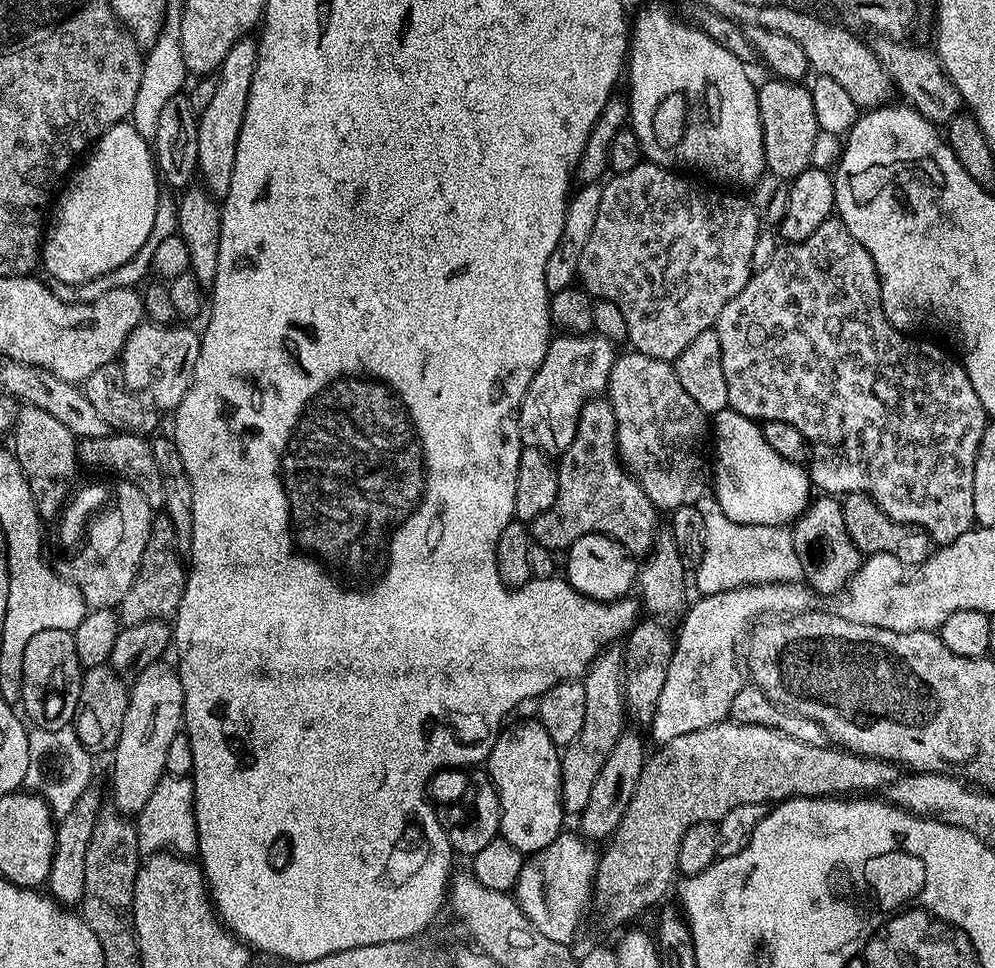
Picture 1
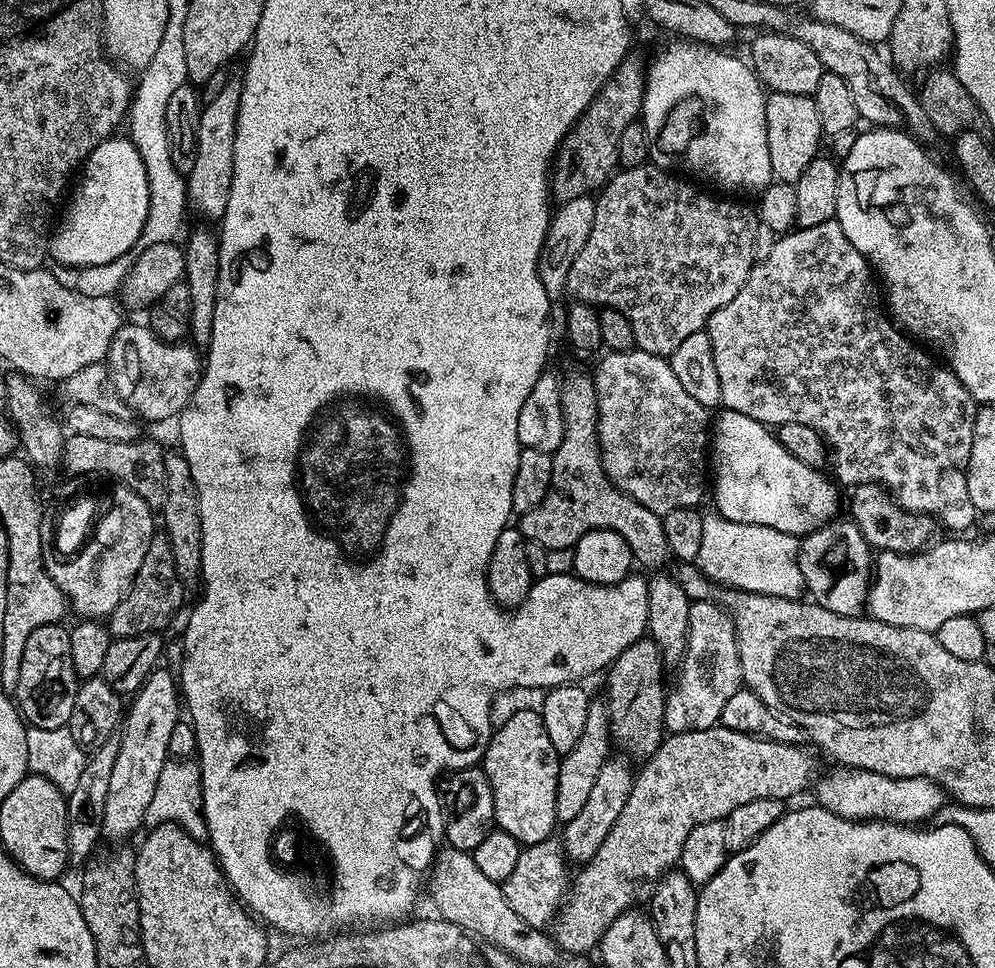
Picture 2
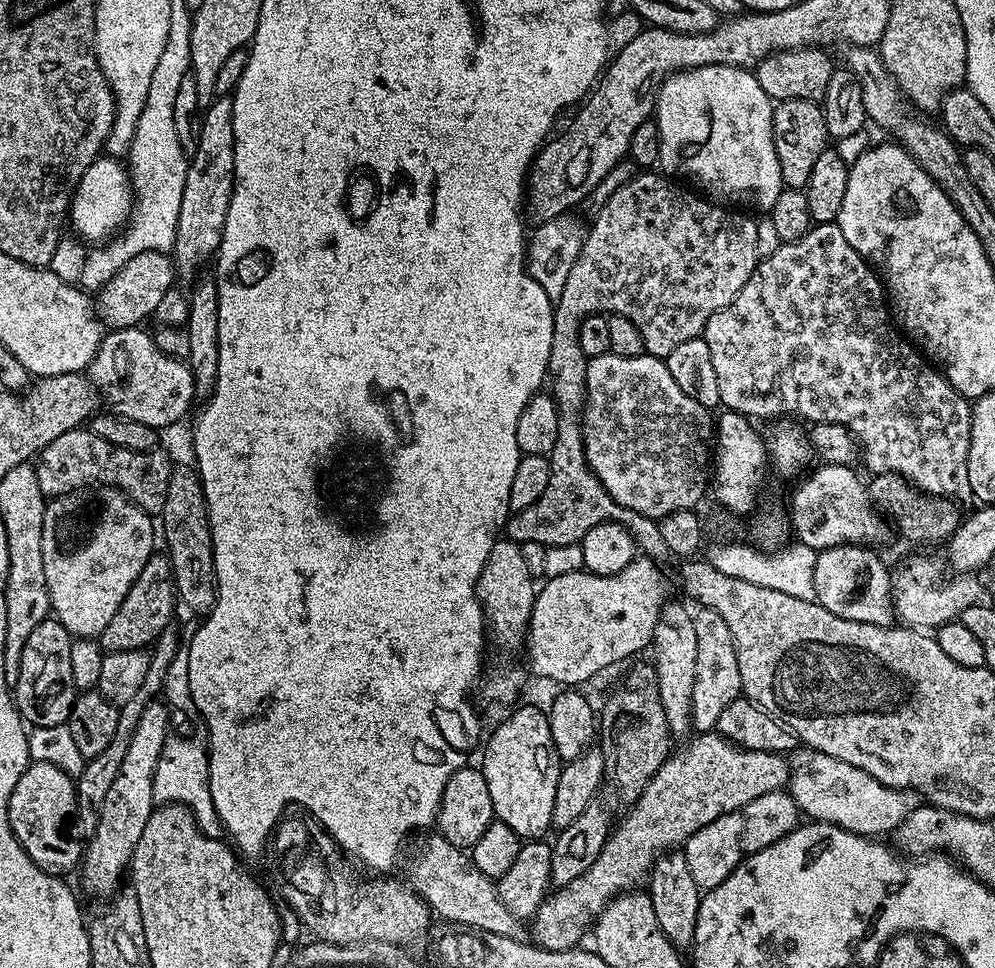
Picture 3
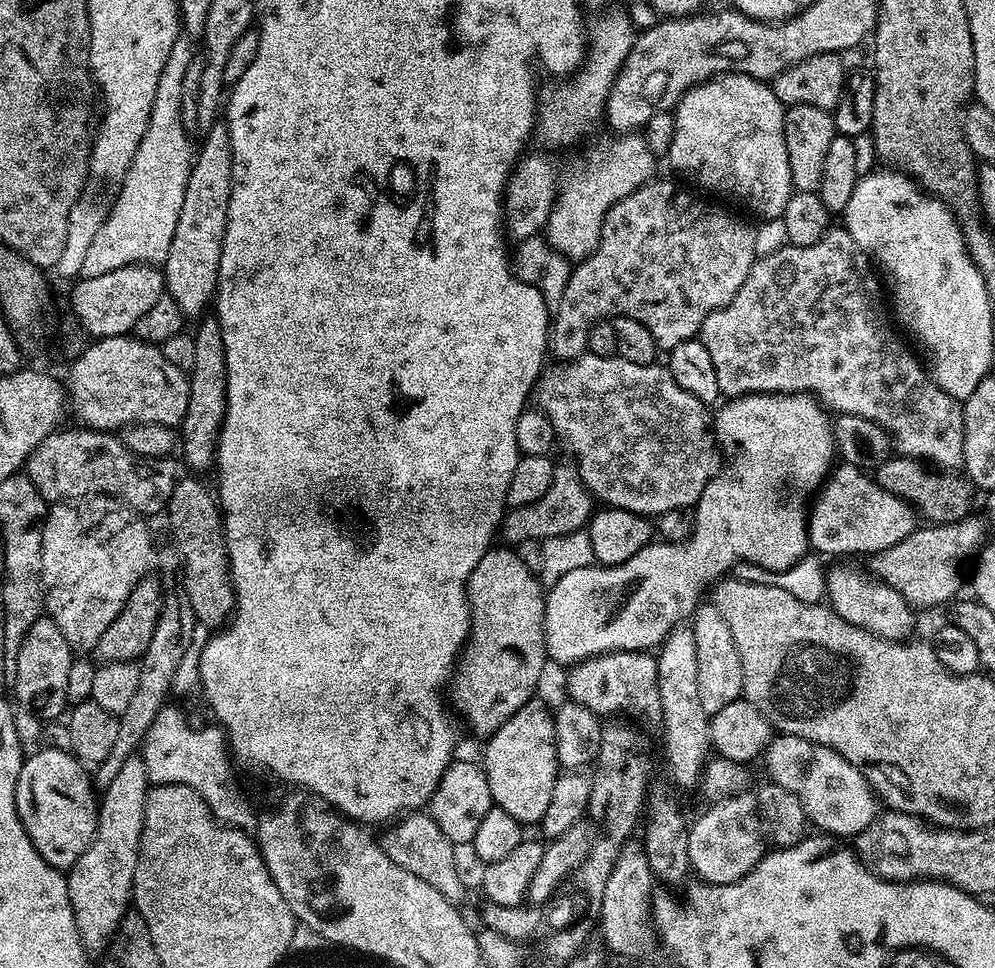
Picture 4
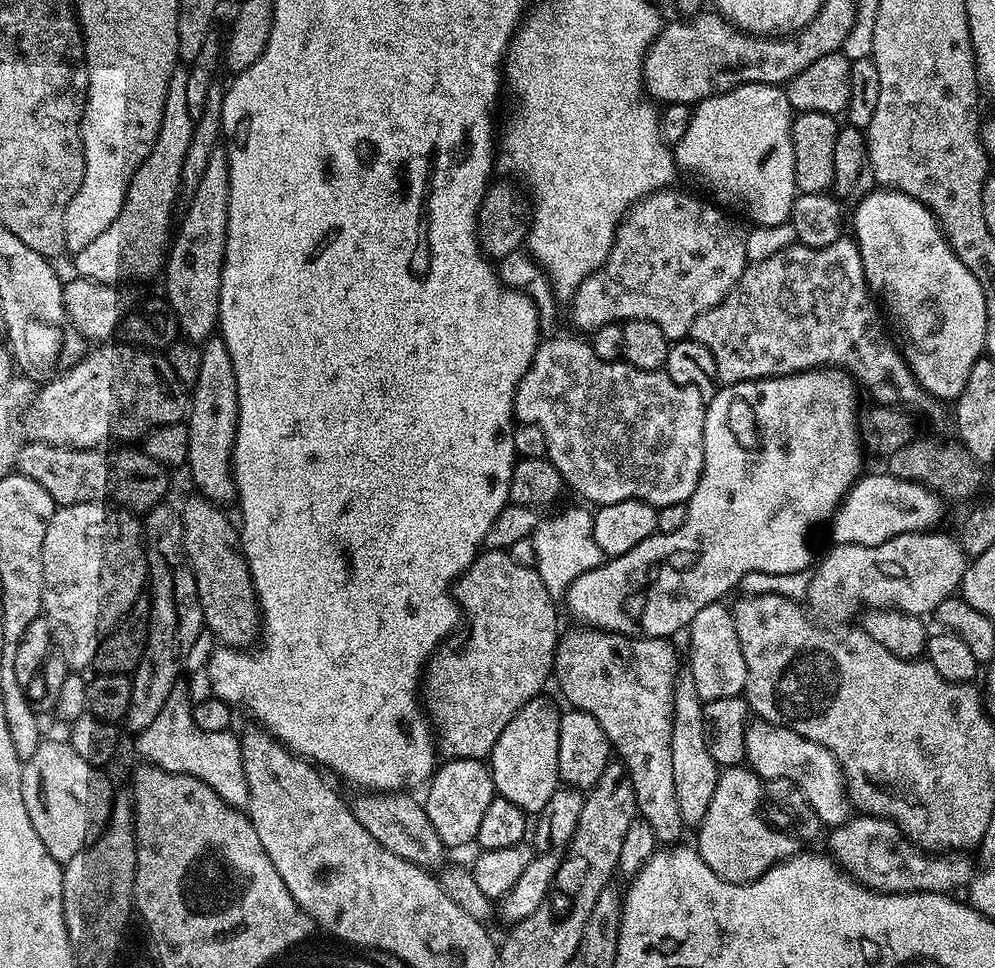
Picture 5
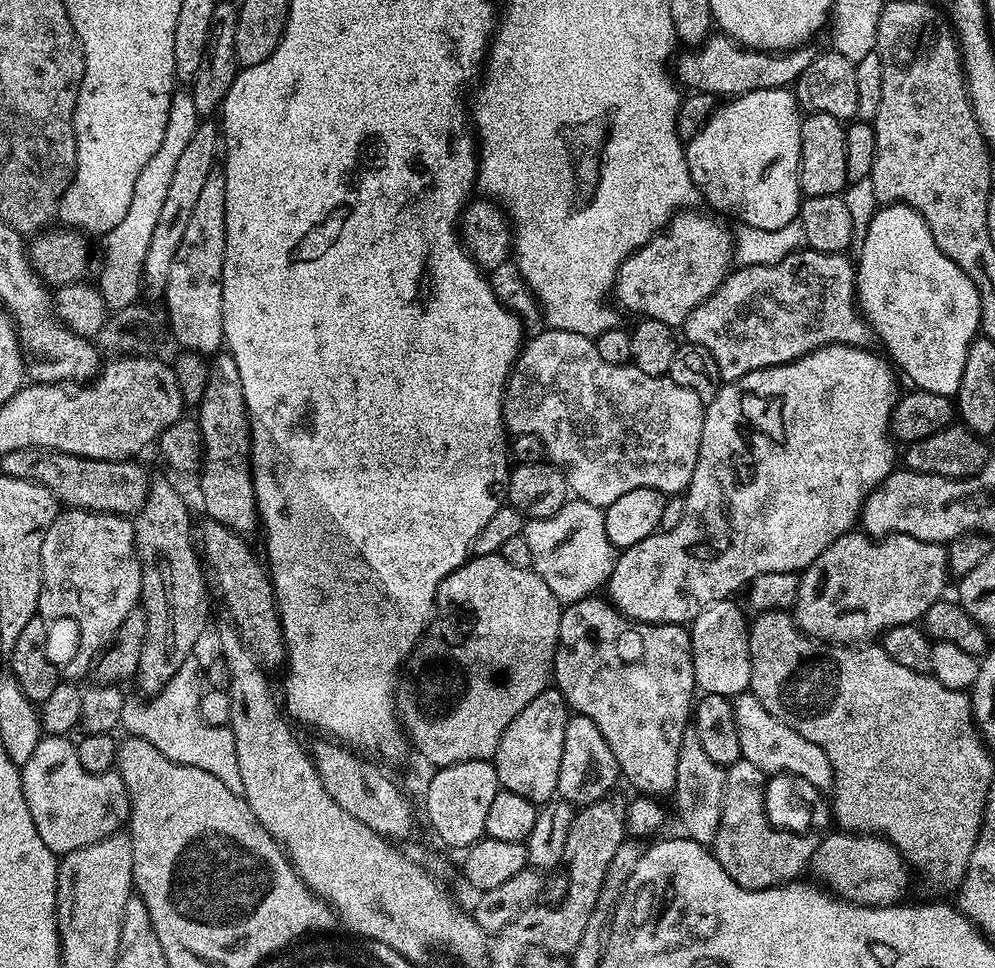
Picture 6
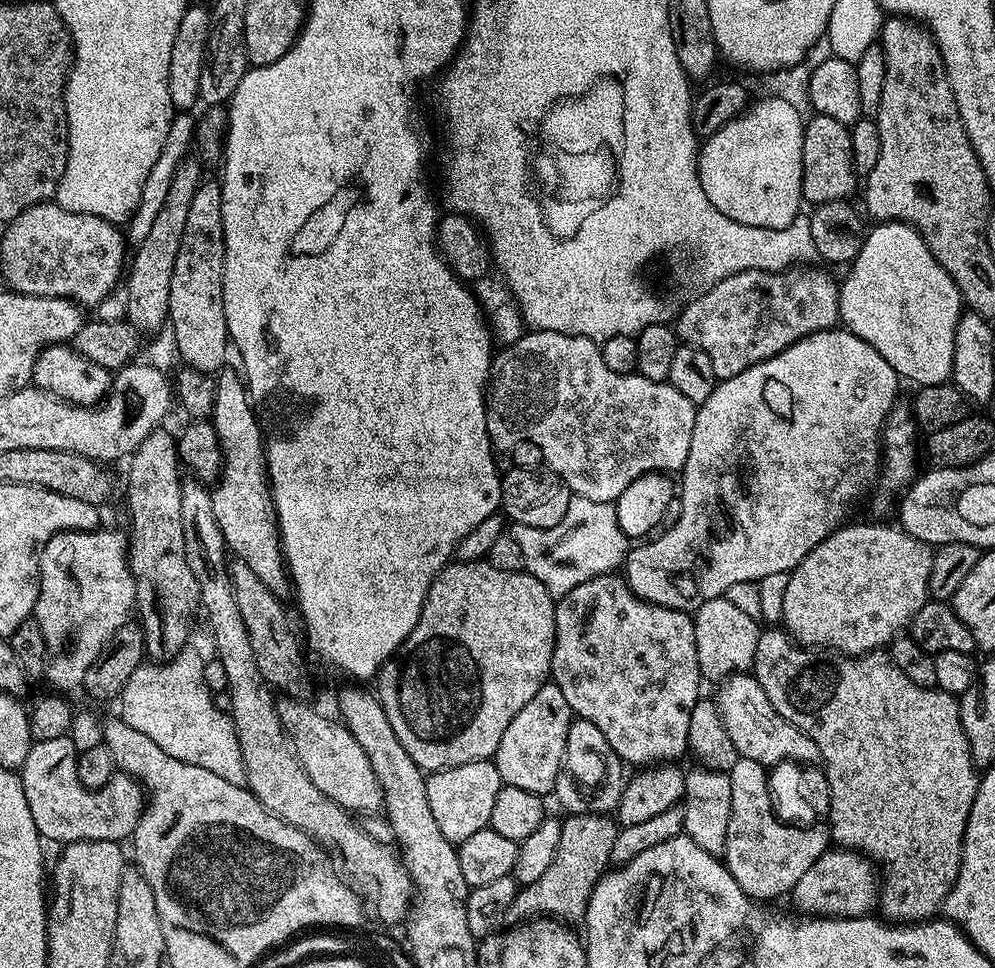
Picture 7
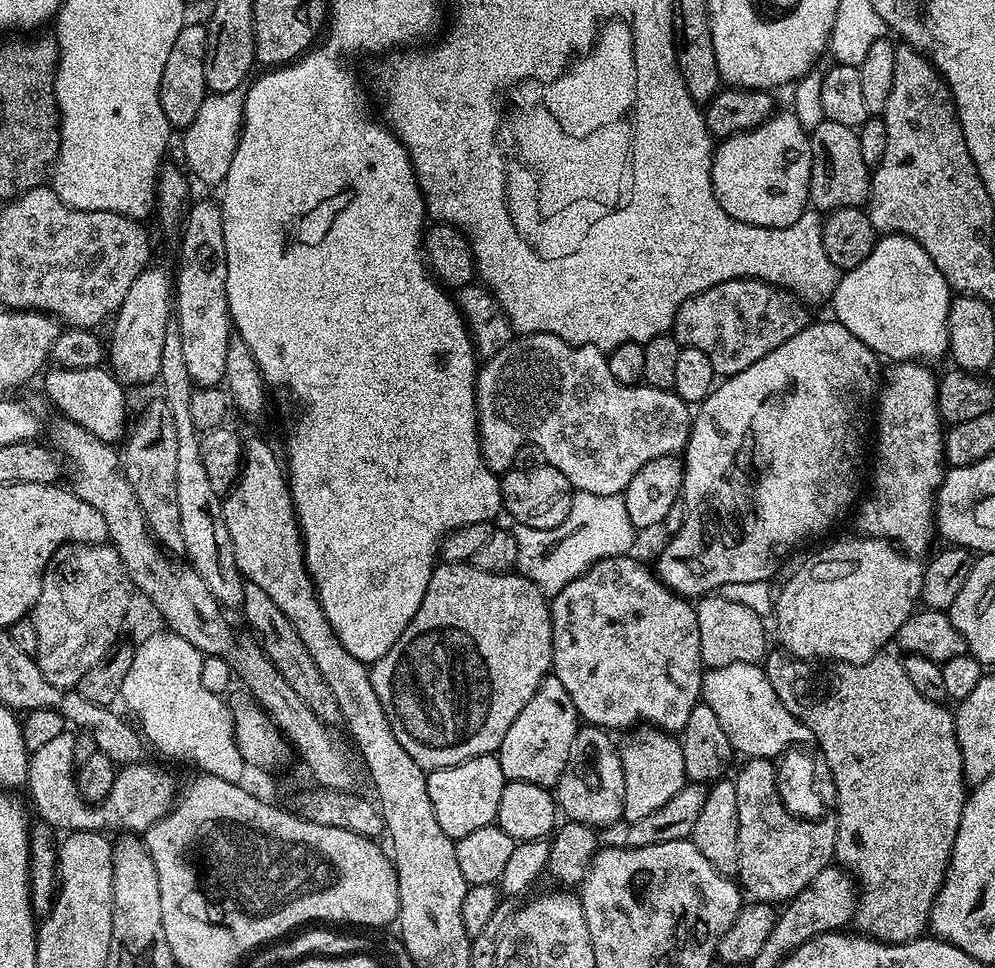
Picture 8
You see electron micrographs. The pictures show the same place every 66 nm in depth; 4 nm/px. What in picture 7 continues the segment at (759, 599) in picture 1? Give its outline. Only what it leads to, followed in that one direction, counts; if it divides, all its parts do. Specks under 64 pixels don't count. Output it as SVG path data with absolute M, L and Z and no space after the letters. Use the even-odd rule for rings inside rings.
M732 598L706 602L695 609L694 642L698 650L698 666L701 677L708 676L715 682L749 671L754 662L754 650L758 650L758 638L762 631L757 617L751 611L743 612Z

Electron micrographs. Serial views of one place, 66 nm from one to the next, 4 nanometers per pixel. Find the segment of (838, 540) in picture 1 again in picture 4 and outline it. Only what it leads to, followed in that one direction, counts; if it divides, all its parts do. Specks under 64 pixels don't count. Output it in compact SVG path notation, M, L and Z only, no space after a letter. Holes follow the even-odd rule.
M853 563L837 564L840 565L834 567L831 565L825 575L826 598L832 610L844 621L883 640L907 641L915 633L912 631L916 628L917 613L911 604L904 601L902 594L898 594L898 590L894 590L865 569L862 571L850 565Z

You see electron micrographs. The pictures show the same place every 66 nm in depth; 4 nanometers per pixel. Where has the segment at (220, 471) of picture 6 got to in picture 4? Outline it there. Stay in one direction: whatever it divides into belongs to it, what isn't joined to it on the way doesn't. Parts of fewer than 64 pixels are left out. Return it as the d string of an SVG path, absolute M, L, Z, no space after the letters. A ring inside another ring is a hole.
M205 315L197 324L200 325L191 333L194 338L194 366L188 376L188 405L182 421L182 452L184 448L184 460L193 468L189 469L193 473L204 474L200 472L206 471L207 468L209 471L216 463L216 439L220 436L226 414L226 346L222 342L222 326L215 315Z

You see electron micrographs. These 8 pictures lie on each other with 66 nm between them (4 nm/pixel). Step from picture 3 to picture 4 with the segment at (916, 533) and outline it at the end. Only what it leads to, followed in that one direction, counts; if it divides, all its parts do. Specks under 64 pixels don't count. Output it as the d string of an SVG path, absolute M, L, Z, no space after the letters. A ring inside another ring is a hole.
M899 454L889 455L881 464L875 465L874 479L882 490L890 490L890 494L903 496L918 509L929 525L953 524L964 519L973 511L972 495L974 489L971 480L960 474L949 474L944 470L933 470L927 463L912 459L911 456Z

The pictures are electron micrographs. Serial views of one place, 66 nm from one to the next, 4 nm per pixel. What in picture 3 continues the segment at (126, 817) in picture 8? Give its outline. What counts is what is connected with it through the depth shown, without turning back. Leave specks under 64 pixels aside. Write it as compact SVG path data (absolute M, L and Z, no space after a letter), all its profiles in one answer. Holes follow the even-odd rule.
M35 761L29 763L28 768L18 778L18 786L10 794L8 803L8 821L14 832L14 838L30 854L30 858L42 870L50 874L64 878L68 871L75 869L82 859L82 844L79 839L74 838L70 831L70 821L76 810L76 786L73 777L65 773L58 765L52 765L46 761Z

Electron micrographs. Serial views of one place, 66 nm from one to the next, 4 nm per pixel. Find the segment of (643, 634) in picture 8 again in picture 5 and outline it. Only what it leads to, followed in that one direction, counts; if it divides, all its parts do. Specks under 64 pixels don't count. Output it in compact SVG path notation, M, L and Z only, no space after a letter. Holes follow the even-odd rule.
M576 626L573 632L559 637L554 661L554 680L560 683L561 694L575 711L590 714L602 726L602 734L606 734L634 786L639 817L652 827L657 841L664 846L675 845L680 831L686 828L678 810L670 755L674 686L682 664L672 643L663 636L633 638Z

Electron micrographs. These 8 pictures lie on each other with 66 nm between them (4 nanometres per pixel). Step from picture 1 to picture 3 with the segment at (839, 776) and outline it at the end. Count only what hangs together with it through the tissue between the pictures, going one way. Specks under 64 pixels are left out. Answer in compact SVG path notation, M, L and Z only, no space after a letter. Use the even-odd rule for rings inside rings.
M713 730L702 732L691 737L692 744L684 749L673 751L666 762L650 778L650 782L642 790L642 794L627 809L624 817L608 834L608 840L602 846L602 854L594 858L594 866L586 870L586 874L578 874L574 882L566 882L566 886L549 891L544 897L542 906L538 906L535 916L530 921L531 939L546 951L570 951L575 949L580 939L602 914L602 910L617 894L635 889L643 885L652 870L652 864L666 851L679 849L702 826L714 822L714 818L731 816L739 813L747 804L761 794L770 794L770 790L781 790L787 785L790 764L781 753L763 752L762 750L746 750L730 743L725 736Z

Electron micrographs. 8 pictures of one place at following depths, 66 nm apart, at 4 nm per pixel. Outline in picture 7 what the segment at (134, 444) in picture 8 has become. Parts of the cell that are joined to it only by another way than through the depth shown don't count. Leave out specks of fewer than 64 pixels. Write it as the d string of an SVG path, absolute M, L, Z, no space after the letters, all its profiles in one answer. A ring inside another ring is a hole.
M161 426L154 429L146 438L146 442L142 442L142 446L136 452L133 452L128 464L128 514L132 518L132 532L128 536L128 563L132 565L132 577L136 579L136 602L138 605L139 623L144 629L144 647L147 655L153 661L163 662L166 660L174 659L180 651L189 643L188 635L192 632L192 615L197 614L200 608L200 590L198 582L194 578L194 574L190 570L190 562L186 562L186 534L182 526L182 465L180 457L176 454L176 441L175 435L171 436L167 432L167 427Z

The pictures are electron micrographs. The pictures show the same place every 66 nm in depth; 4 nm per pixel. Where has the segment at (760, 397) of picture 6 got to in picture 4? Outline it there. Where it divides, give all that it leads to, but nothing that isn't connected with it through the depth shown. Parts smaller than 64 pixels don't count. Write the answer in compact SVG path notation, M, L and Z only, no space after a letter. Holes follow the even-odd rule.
M755 392L749 396L737 396L729 399L727 402L721 403L719 408L720 413L714 416L714 440L720 446L728 444L729 450L732 451L732 461L729 462L728 469L725 472L717 471L712 479L708 481L708 485L702 490L700 499L694 505L694 527L690 538L677 544L665 544L663 542L647 544L645 548L638 550L638 554L634 554L634 558L626 558L626 562L621 564L589 566L578 570L570 570L570 574L562 574L560 581L547 589L544 602L544 641L548 651L548 660L551 663L571 666L580 664L584 660L590 659L591 656L601 656L607 652L648 652L655 649L672 633L673 628L691 617L692 613L700 607L709 589L715 585L717 580L725 579L735 569L737 564L753 564L759 568L766 569L767 572L781 572L790 566L794 566L809 551L808 514L810 501L823 488L824 481L828 479L834 468L832 459L835 461L838 456L834 439L834 428L830 423L829 413L825 411L817 397L809 396L803 392L790 392L787 394Z

